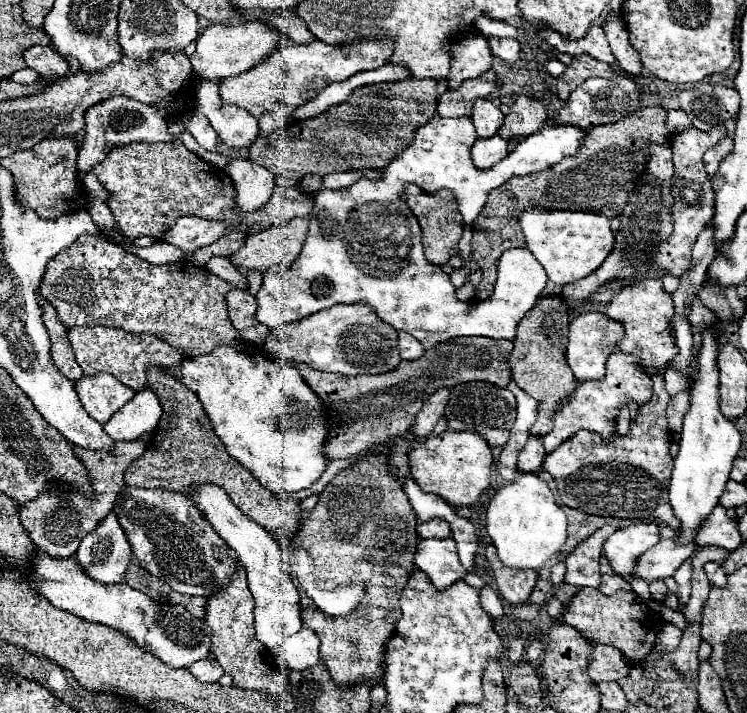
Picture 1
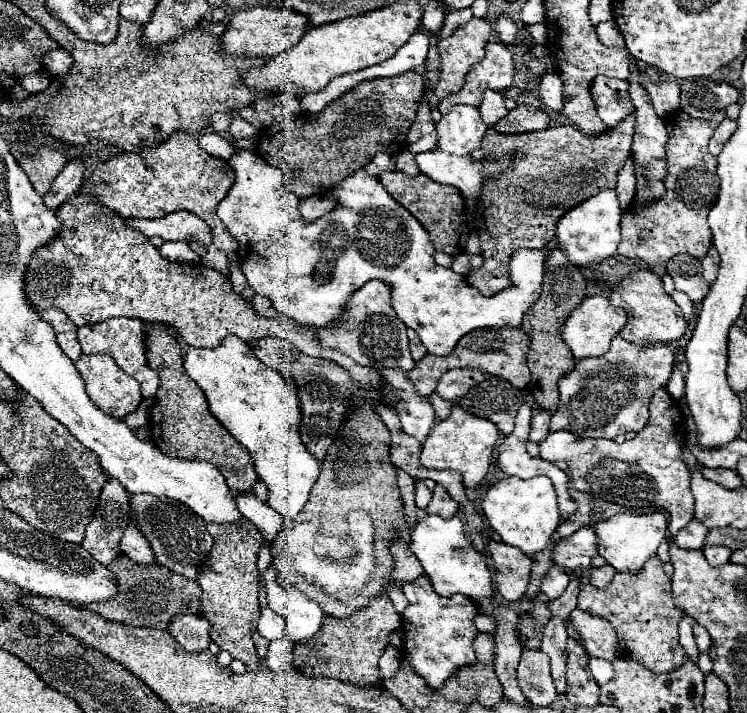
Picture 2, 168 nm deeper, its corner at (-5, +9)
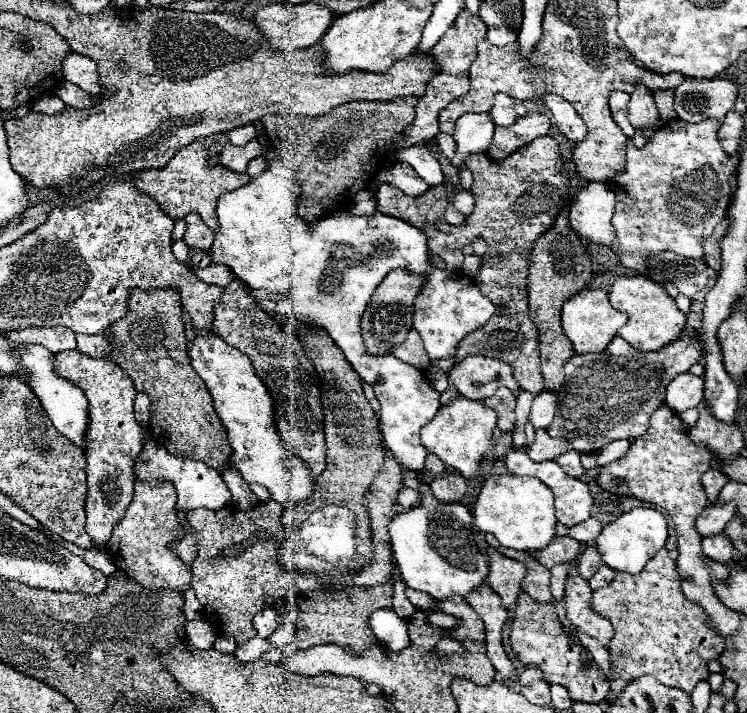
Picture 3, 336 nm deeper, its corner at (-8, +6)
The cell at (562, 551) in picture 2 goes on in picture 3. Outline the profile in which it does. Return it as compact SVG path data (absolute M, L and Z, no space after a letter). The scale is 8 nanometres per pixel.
M556 536L544 550L536 552L534 556L546 566L552 568L556 564L570 564L582 554L582 544L570 536Z

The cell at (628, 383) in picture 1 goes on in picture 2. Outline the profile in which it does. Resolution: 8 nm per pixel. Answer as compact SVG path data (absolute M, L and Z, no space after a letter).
M617 335L605 355L575 361L575 369L559 379L559 405L551 417L549 429L571 431L591 439L615 439L629 431L637 433L647 425L653 393L667 385L673 367L673 345L637 347Z

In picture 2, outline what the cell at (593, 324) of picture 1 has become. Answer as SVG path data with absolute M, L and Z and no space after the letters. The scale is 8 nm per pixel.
M593 295L583 299L579 307L571 313L571 317L567 317L567 321L561 327L561 335L563 335L563 341L569 345L569 349L573 351L575 359L601 357L609 349L611 339L619 333L623 323L627 323L627 313L623 309L613 307L607 297Z

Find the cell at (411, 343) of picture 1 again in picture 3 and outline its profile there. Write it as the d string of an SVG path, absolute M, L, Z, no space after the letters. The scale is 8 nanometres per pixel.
M414 328L408 332L406 342L404 342L400 348L396 348L392 354L394 354L396 358L400 358L402 362L412 364L412 366L416 366L416 368L420 368L420 370L426 370L426 368L430 366L430 358L428 358L428 354L426 354L424 346L422 346L420 334L418 334Z

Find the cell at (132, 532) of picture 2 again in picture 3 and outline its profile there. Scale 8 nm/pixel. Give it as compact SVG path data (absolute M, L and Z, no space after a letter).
M146 482L134 484L134 500L126 510L126 516L116 524L112 532L112 540L108 544L108 554L116 568L122 568L130 578L138 584L158 590L170 588L184 592L192 580L190 568L182 564L170 550L168 544L182 536L178 518L176 518L176 490L170 484L152 486Z

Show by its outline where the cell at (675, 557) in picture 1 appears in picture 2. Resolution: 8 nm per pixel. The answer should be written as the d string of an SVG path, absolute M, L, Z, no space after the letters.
M691 519L687 527L683 527L677 535L675 535L675 543L679 547L689 547L689 549L701 549L703 543L705 543L705 535L707 535L707 527L697 521L697 519Z

